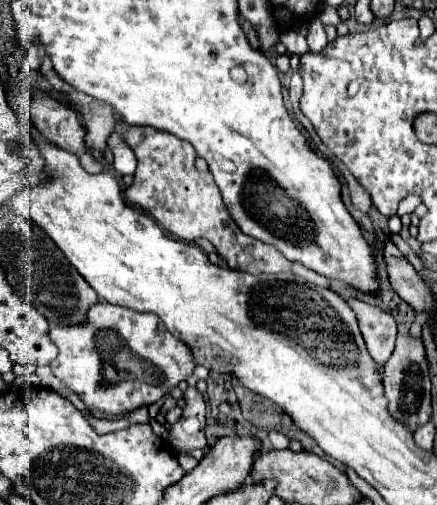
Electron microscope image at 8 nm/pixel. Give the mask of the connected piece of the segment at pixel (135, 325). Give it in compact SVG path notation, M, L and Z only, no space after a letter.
M107 301L91 305L87 319L81 323L53 327L49 339L59 349L51 361L53 375L75 391L89 409L99 409L107 415L149 407L195 371L191 349L171 337L155 313L139 313Z

